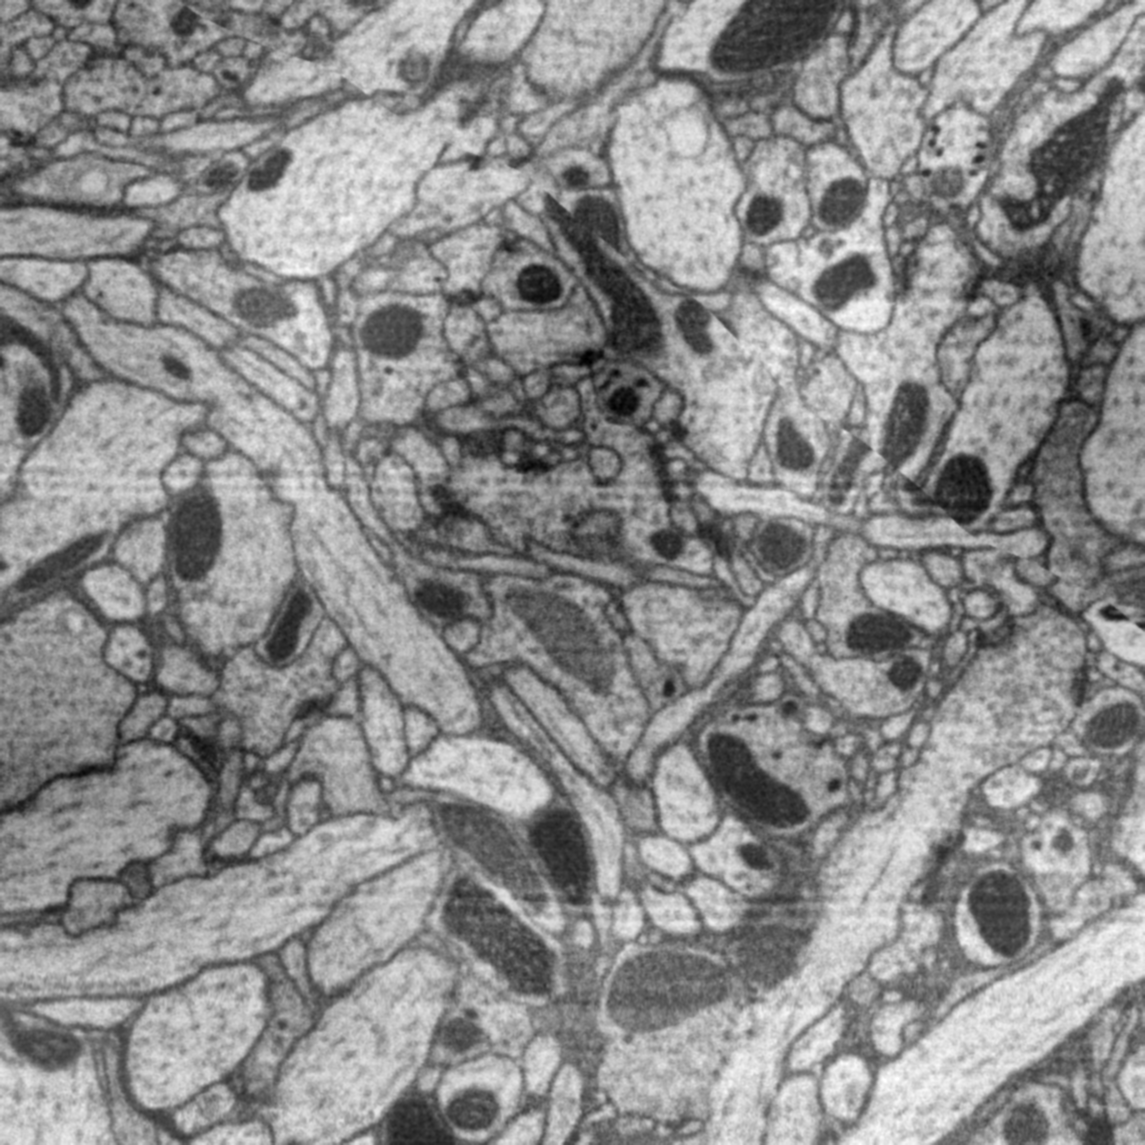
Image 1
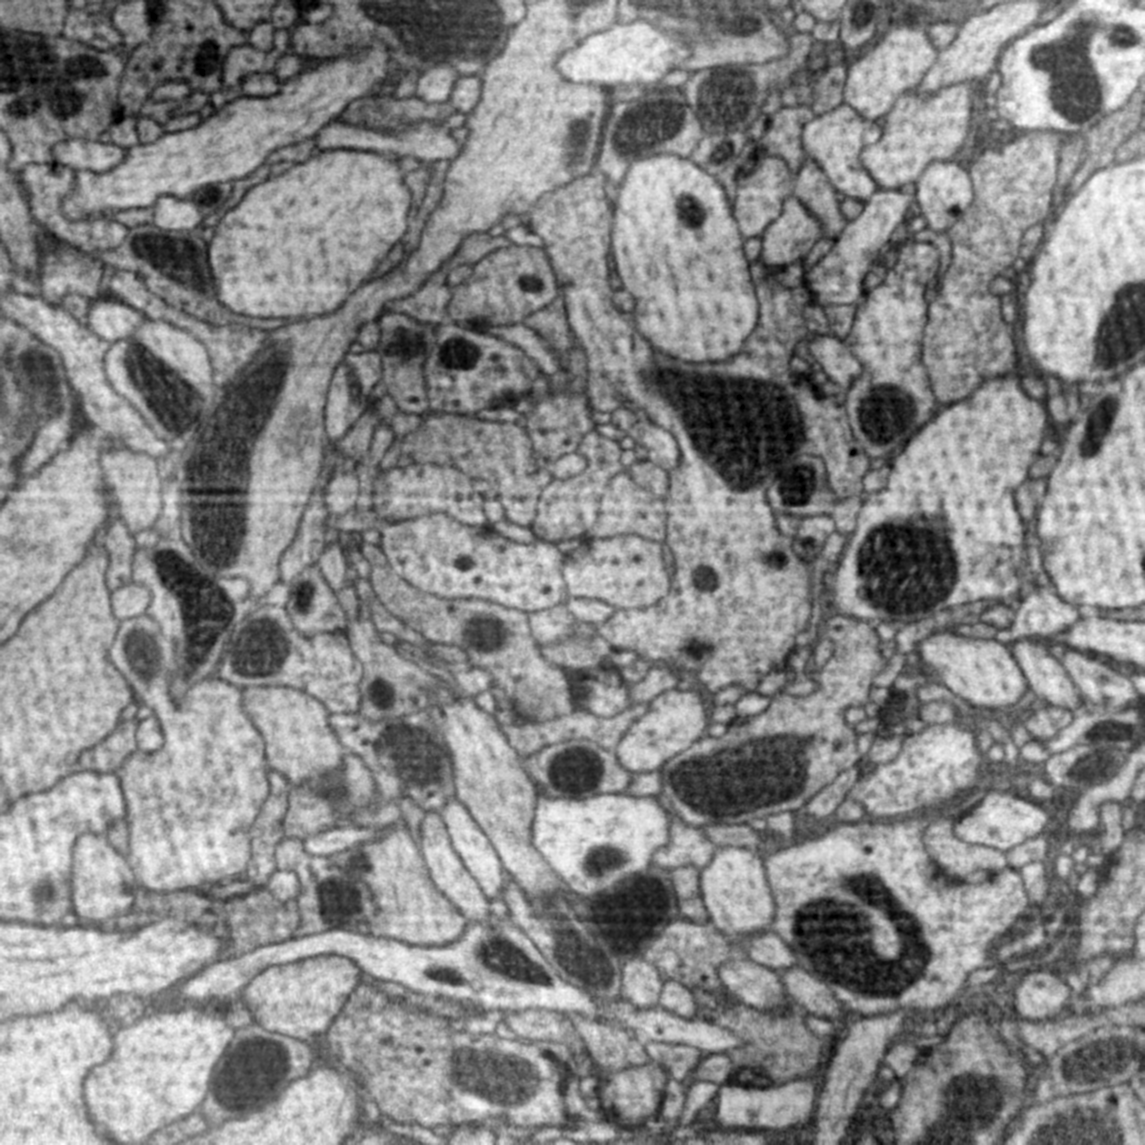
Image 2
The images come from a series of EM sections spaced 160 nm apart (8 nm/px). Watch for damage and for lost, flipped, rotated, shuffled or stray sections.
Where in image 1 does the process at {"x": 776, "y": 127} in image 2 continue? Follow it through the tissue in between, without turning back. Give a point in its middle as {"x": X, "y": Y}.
{"x": 815, "y": 91}

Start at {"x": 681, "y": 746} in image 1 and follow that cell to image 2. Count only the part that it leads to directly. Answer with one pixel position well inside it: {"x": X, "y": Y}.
{"x": 739, "y": 905}

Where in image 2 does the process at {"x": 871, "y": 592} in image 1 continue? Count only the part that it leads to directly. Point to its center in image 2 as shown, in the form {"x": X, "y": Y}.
{"x": 981, "y": 672}

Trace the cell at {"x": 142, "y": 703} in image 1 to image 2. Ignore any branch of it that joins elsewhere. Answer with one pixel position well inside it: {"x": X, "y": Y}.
{"x": 107, "y": 757}

